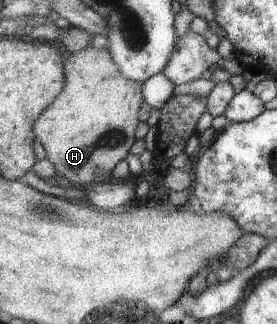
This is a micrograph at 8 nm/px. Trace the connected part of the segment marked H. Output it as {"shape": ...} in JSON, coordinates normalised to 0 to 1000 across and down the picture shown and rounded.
{"shape":[[[332,139],[256,164],[235,198],[235,241],[242,256],[227,281],[170,324],[119,383],[126,435],[152,444],[162,491],[199,515],[199,537],[231,546],[260,574],[390,562],[419,503],[448,491],[484,441],[498,330],[516,302],[505,293],[505,253],[448,241],[390,148],[343,148]]]}

